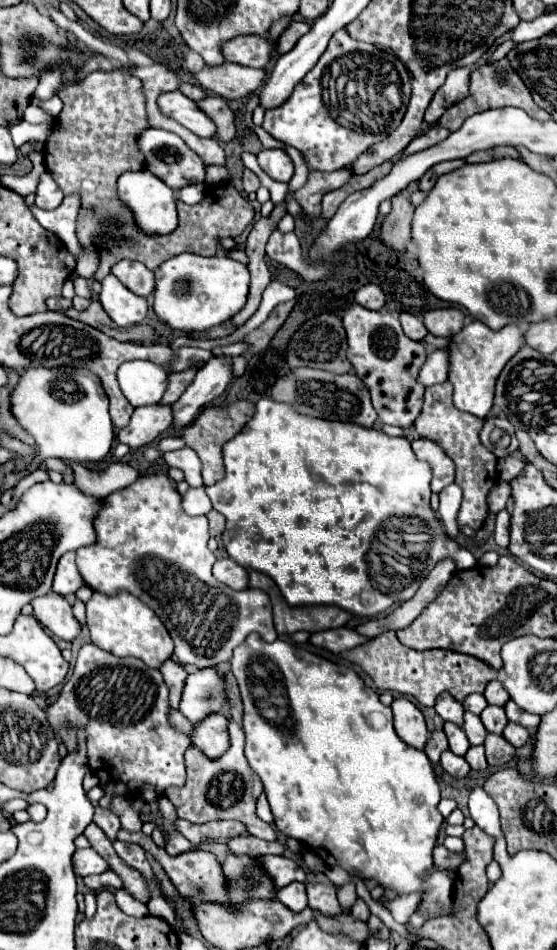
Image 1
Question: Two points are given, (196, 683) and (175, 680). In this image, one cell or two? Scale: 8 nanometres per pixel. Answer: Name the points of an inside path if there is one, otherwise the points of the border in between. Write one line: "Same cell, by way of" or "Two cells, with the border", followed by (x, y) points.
Two cells, with the border (178, 709), (181, 703), (186, 677), (191, 673), (191, 671)

